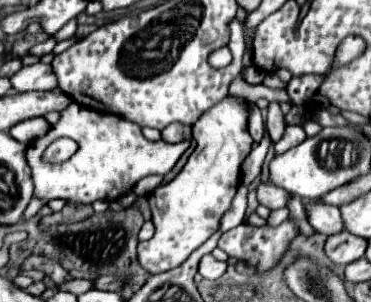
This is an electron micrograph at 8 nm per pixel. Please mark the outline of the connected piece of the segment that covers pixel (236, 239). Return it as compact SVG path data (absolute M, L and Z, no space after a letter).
M286 220L276 228L270 226L250 226L240 224L222 234L218 248L236 256L246 264L254 264L256 270L266 272L276 266L288 248L288 242L298 234L298 228Z

